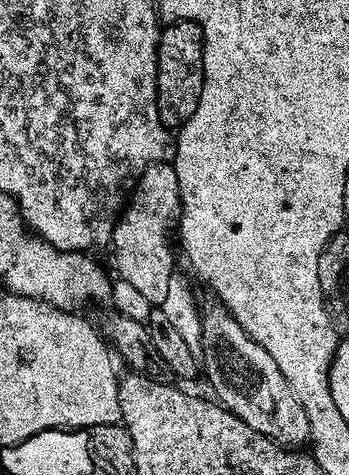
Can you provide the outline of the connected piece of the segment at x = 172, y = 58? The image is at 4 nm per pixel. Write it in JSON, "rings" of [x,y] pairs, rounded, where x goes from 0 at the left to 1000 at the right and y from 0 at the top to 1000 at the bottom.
{"rings":[[[490,42],[453,69],[453,145],[447,147],[447,223],[458,232],[458,257],[481,274],[507,274],[562,240],[573,215],[573,189],[585,173],[579,128],[579,59],[562,42]]]}

